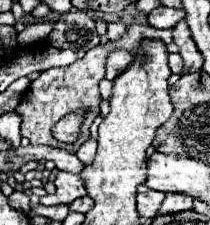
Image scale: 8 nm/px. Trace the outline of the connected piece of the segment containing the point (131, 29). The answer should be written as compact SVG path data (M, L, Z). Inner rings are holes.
M128 23L128 33L124 33L124 37L120 37L120 41L108 41L106 45L96 45L94 49L86 51L86 55L82 59L78 59L76 63L72 63L70 67L42 71L38 75L38 79L32 81L32 85L28 87L26 95L22 97L22 101L16 109L16 113L22 117L22 137L26 137L32 145L50 145L50 147L62 148L70 153L76 153L79 147L90 138L92 121L100 115L102 97L98 93L98 83L100 83L100 75L102 75L102 79L106 77L108 55L116 49L126 49L132 53L132 57L136 57L136 49L140 47L140 41L144 41L144 39L160 39L168 45L168 43L172 43L172 29L160 31L160 29L154 29L144 23ZM80 107L88 107L88 113L84 114L78 140L73 144L56 141L50 133L50 127L58 119L62 119L64 115L68 115Z

